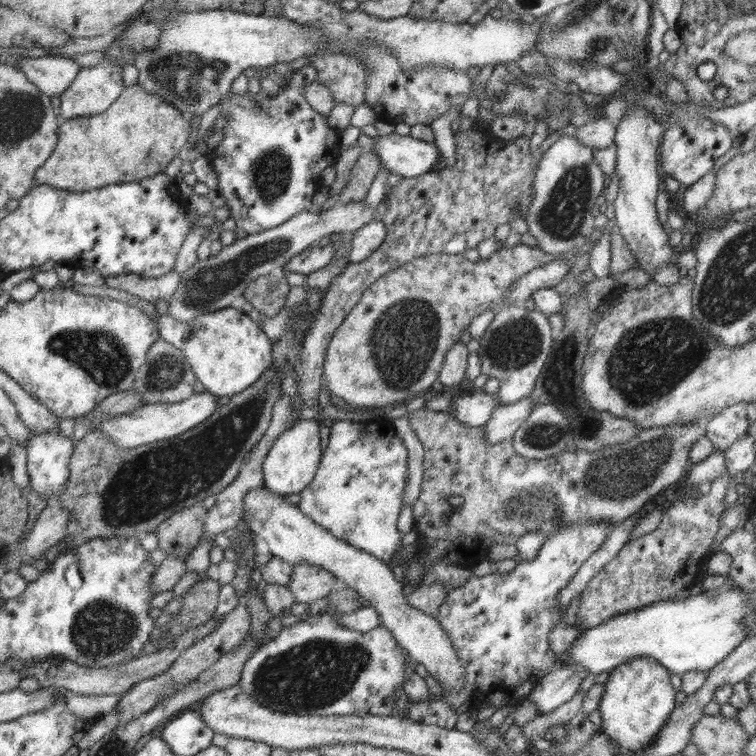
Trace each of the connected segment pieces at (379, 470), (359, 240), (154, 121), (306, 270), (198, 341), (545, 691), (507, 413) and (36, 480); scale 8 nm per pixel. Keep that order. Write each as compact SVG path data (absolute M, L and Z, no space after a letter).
M337 420L330 431L329 448L322 455L320 468L316 471L314 478L299 493L301 498L297 508L335 538L378 557L386 563L394 556L402 543L403 534L397 528L397 521L403 508L403 490L409 473L407 448L403 440L395 433L390 420L388 422Z
M372 220L361 229L355 230L351 236L349 259L352 263L362 262L368 258L385 239L386 225L380 220Z
M138 84L124 88L120 97L100 114L60 120L57 143L46 163L36 170L35 185L46 184L68 191L94 190L110 183L138 183L153 174L164 173L182 148L189 145L190 123L170 103L150 95Z
M332 242L325 246L316 244L304 249L300 254L293 256L284 266L290 272L300 272L308 275L328 265L335 256L335 244Z
M231 307L201 314L190 322L180 322L170 315L158 315L157 329L159 336L169 342L174 348L183 352L190 363L195 378L198 379L205 390L220 398L230 398L249 388L264 374L272 364L272 347L270 339L261 329L259 319L255 315L247 315L240 309Z
M562 665L548 672L532 689L528 698L537 706L538 714L548 714L568 702L579 692L587 670L576 665Z
M526 397L512 404L500 402L494 409L490 420L482 426L483 437L487 443L499 443L513 438L514 433L530 416L535 402Z
M58 430L55 432L30 432L31 436L25 442L27 448L27 474L30 485L28 490L38 492L46 497L49 503L55 503L65 489L69 477L69 462L73 455L75 441L72 437L63 436Z

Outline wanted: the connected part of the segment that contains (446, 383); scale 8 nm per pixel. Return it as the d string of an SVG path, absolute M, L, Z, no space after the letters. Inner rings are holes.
M461 341L455 342L455 345L446 353L437 378L444 391L457 390L459 382L464 380L468 355L468 349Z

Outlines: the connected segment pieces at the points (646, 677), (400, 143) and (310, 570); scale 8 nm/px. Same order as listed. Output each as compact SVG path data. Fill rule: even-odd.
M639 657L619 664L604 683L605 689L599 702L601 729L613 742L627 750L643 750L657 737L663 724L675 707L675 691L669 670L657 660Z
M395 132L377 137L373 151L382 159L382 167L404 178L422 176L434 169L442 159L434 142L424 142Z
M299 563L292 568L292 579L287 588L294 595L295 602L312 603L327 597L333 590L337 579L322 567Z

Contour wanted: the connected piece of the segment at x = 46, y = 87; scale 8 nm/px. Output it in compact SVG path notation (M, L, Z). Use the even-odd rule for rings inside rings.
M62 56L23 58L12 66L22 71L48 97L62 95L81 69L78 63Z

